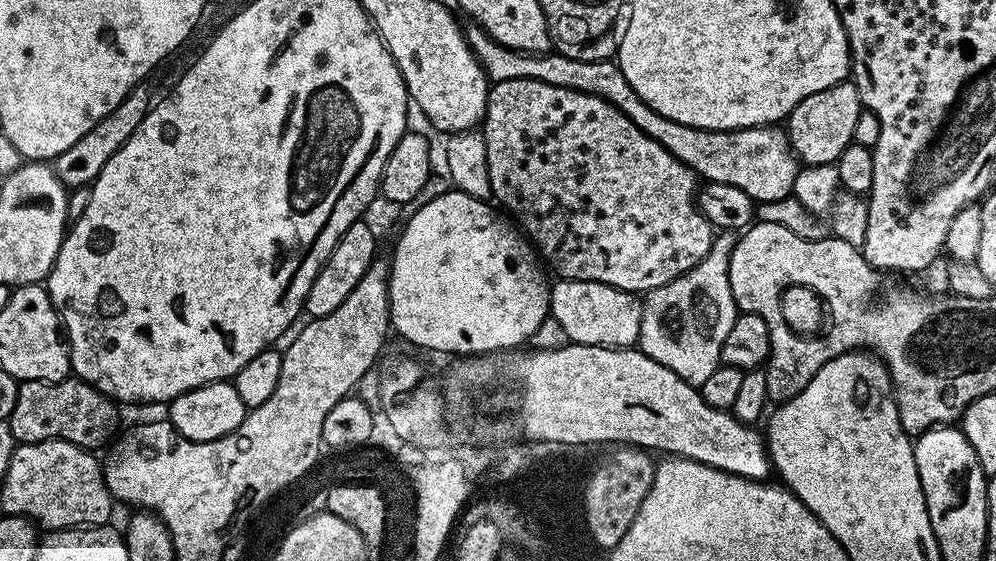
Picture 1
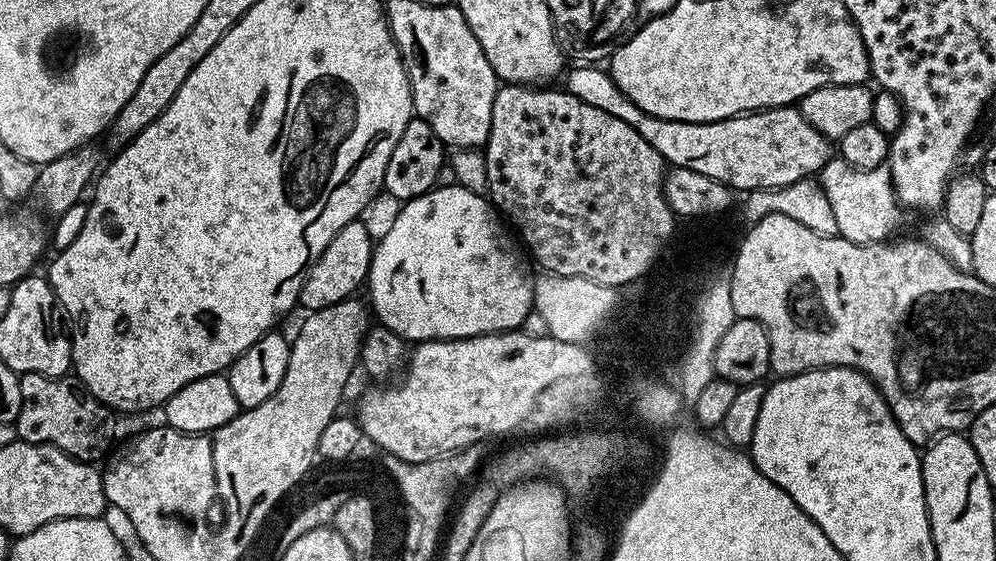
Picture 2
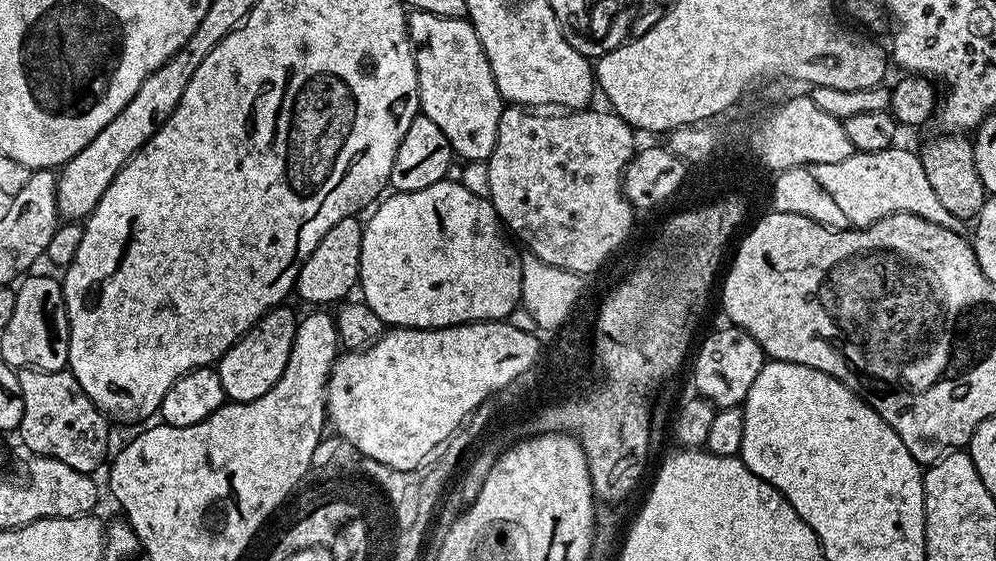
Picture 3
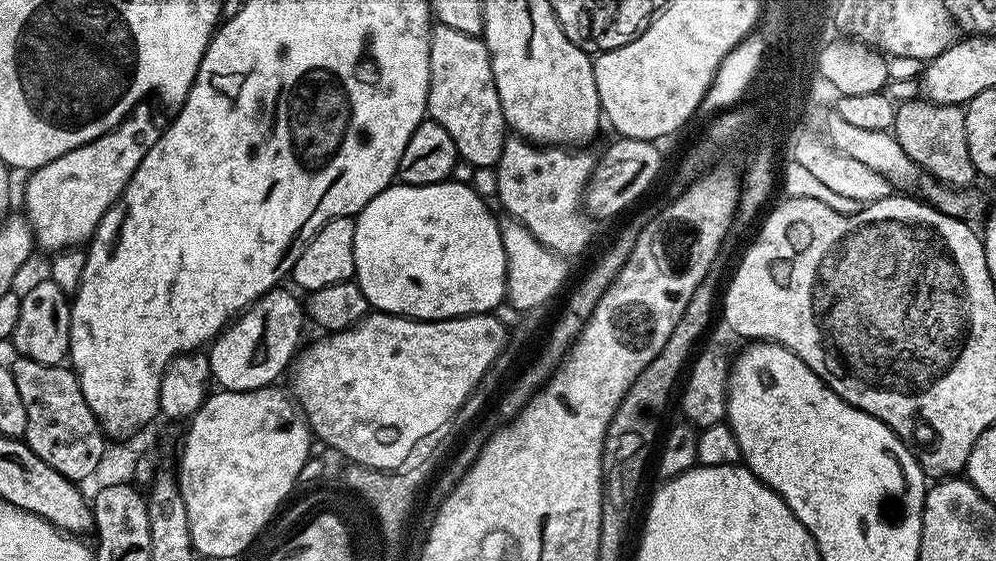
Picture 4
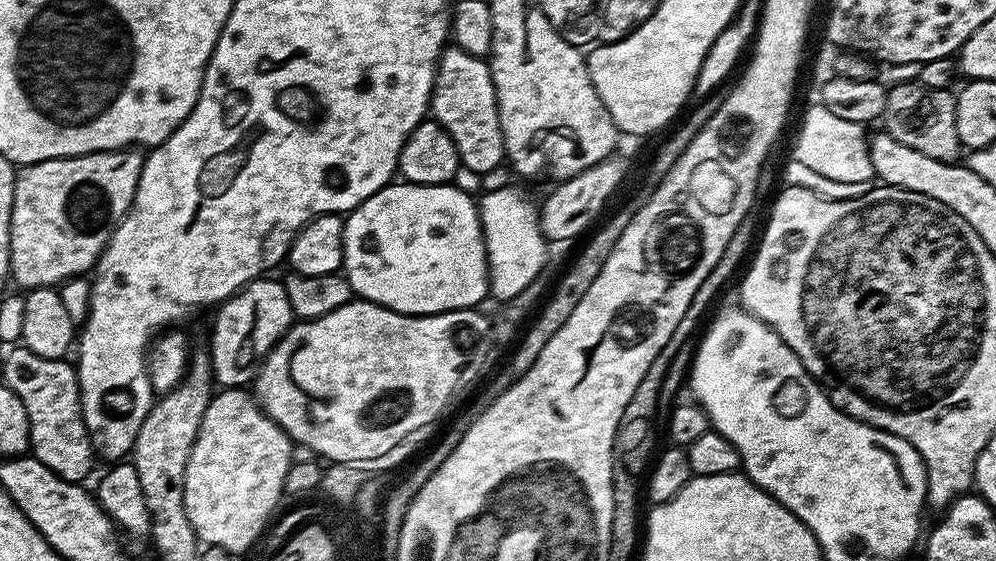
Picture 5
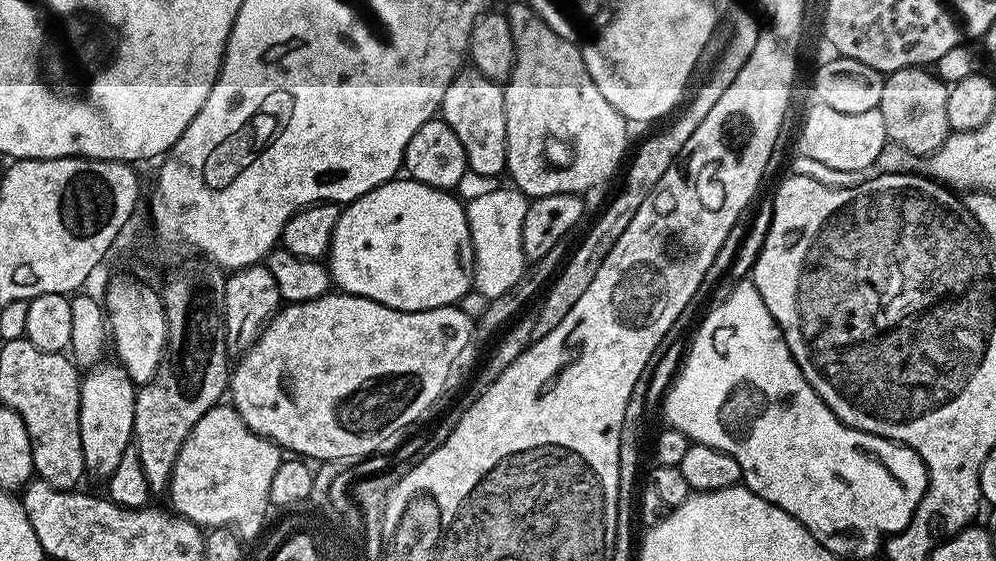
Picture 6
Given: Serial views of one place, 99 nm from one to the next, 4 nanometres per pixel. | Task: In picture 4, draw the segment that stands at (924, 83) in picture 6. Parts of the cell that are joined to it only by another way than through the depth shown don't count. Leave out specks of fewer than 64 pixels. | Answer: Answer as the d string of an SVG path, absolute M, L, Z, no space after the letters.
M923 98L905 100L896 109L896 120L891 131L906 154L932 179L961 190L967 189L972 179L977 179L976 168L970 162L970 150L966 146L966 118L964 108L959 104L935 104Z

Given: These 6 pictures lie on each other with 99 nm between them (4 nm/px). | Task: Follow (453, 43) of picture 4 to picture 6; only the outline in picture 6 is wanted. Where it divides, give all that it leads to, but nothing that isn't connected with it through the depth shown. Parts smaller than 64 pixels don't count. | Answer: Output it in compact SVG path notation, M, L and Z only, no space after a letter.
M465 70L450 86L442 105L442 119L454 130L458 142L462 142L462 150L466 154L468 170L474 174L482 174L482 178L500 178L506 169L506 122L504 121L504 105L501 97L493 92L478 74Z

